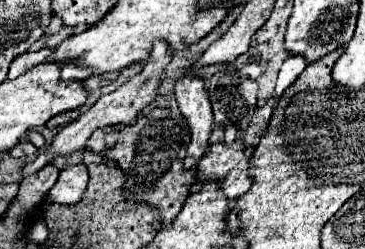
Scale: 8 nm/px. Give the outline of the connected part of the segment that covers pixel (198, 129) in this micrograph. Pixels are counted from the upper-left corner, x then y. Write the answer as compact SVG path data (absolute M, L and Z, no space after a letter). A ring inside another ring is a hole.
M185 76L175 84L175 98L179 110L191 126L191 144L187 148L185 168L193 168L203 158L209 146L209 134L213 130L213 112L205 82L195 76Z

